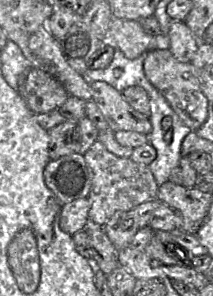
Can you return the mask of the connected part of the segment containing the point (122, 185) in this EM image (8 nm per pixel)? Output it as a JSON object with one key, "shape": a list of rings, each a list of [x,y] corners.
{"shape":[[[95,141],[83,154],[86,164],[93,173],[93,182],[88,196],[90,201],[89,226],[103,228],[108,220],[120,211],[130,211],[136,206],[157,200],[159,185],[148,165],[134,162],[109,152],[100,141]]]}

